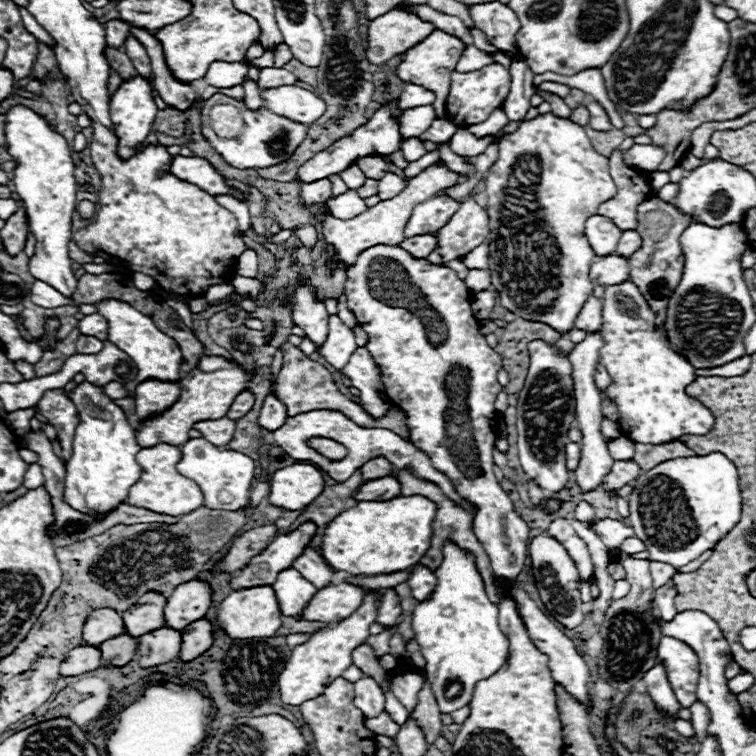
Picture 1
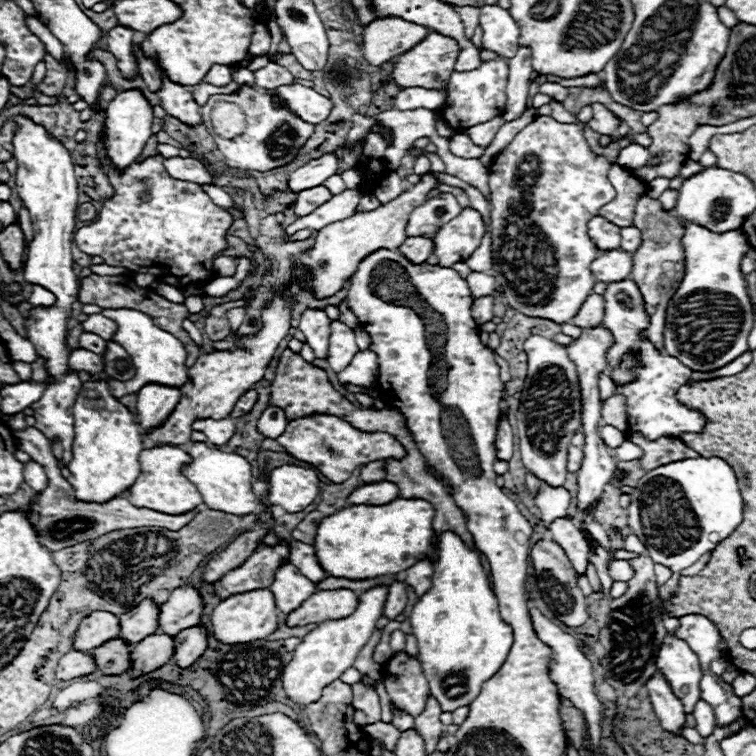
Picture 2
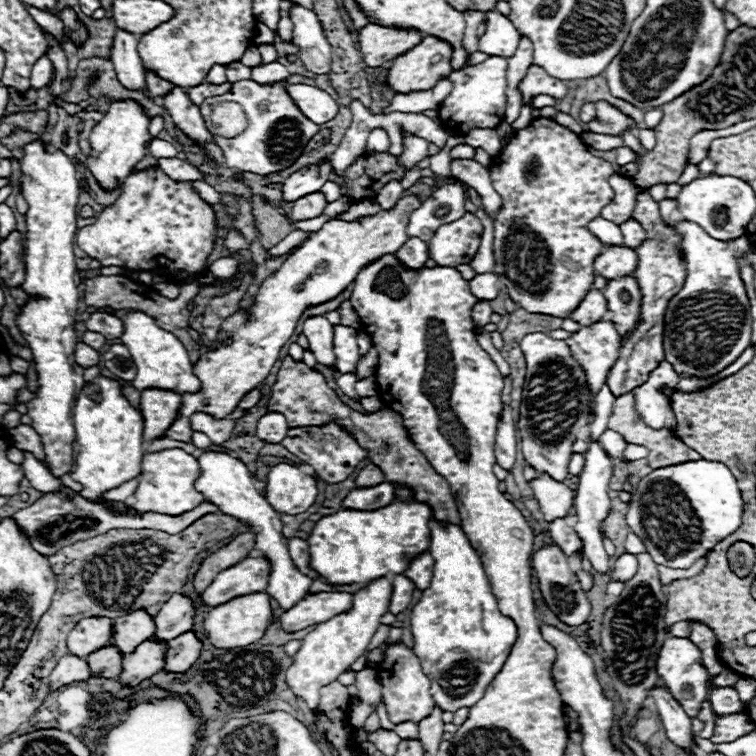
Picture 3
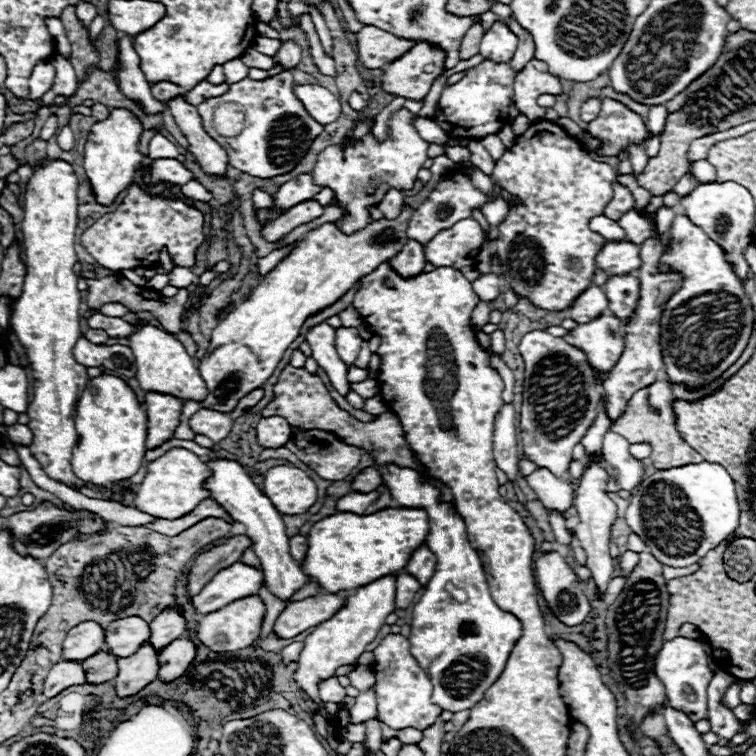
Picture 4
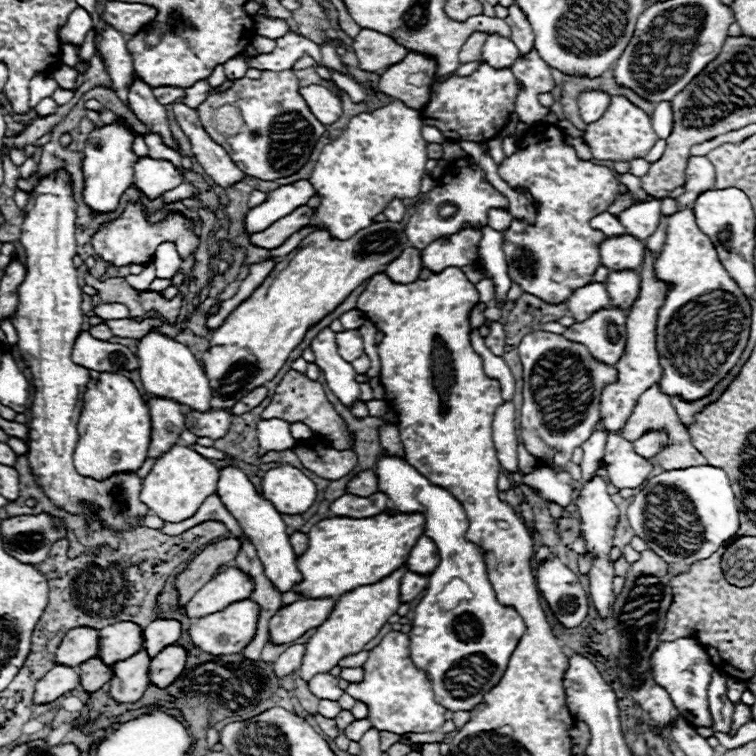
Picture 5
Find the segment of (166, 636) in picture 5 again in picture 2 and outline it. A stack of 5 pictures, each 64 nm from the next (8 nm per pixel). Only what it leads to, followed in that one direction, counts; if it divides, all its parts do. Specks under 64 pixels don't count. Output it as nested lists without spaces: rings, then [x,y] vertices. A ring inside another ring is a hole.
[[[176,588],[158,616],[158,632],[176,636],[188,626],[196,626],[202,616],[202,600],[196,588]]]

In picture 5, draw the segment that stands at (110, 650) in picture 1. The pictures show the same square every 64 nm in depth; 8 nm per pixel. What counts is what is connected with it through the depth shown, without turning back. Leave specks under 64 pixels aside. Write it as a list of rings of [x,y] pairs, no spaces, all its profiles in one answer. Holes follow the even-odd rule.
[[[90,658],[88,662],[80,664],[80,686],[86,692],[96,692],[100,690],[110,678],[112,678],[112,668],[104,666],[100,658]]]

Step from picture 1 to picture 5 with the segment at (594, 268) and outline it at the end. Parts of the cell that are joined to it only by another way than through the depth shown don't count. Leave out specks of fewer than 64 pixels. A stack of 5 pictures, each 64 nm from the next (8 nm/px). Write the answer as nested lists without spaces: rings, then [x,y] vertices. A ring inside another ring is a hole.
[[[622,234],[616,238],[606,238],[600,244],[602,264],[610,270],[636,270],[644,258],[644,242]]]

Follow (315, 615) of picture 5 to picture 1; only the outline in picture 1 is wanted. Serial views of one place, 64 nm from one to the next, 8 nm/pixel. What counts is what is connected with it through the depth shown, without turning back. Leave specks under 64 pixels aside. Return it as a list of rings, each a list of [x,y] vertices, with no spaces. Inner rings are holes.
[[[352,584],[326,586],[308,602],[302,618],[314,622],[340,622],[358,610],[362,598],[364,592]]]

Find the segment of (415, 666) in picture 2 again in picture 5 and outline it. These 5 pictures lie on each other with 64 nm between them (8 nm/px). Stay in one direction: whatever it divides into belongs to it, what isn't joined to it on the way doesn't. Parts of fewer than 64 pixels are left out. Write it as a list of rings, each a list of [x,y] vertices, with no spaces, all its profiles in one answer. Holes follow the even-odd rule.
[[[390,632],[384,640],[368,652],[368,660],[362,664],[364,680],[354,682],[346,688],[354,700],[360,700],[368,706],[368,720],[376,730],[388,730],[394,734],[420,734],[436,732],[446,722],[446,708],[434,700],[434,690],[428,676],[414,668],[410,660],[410,638],[402,632]]]

